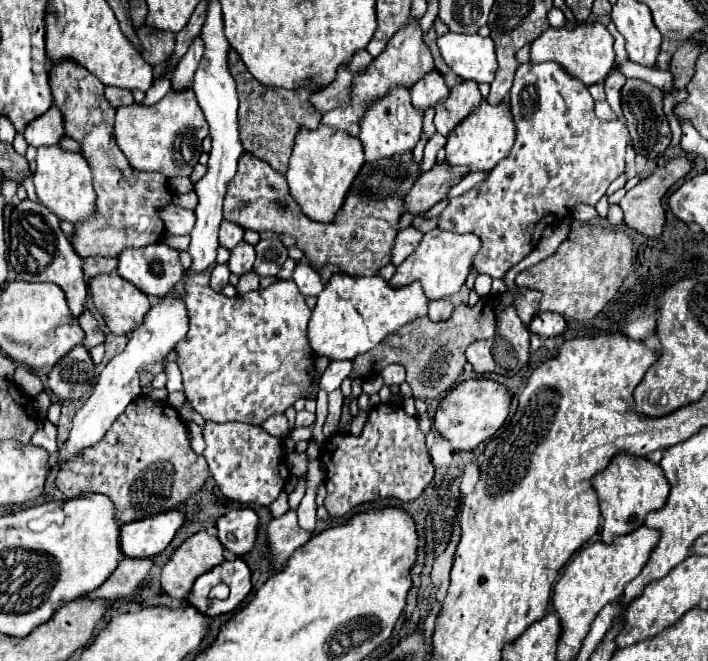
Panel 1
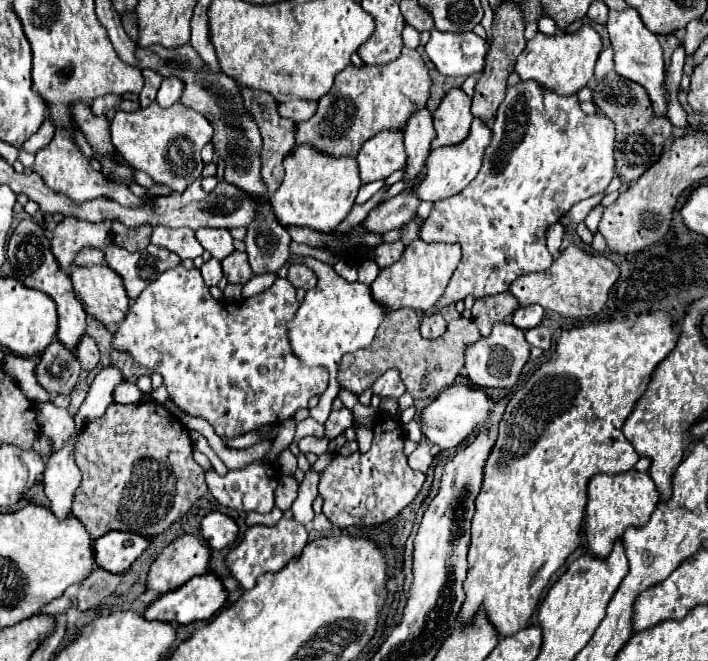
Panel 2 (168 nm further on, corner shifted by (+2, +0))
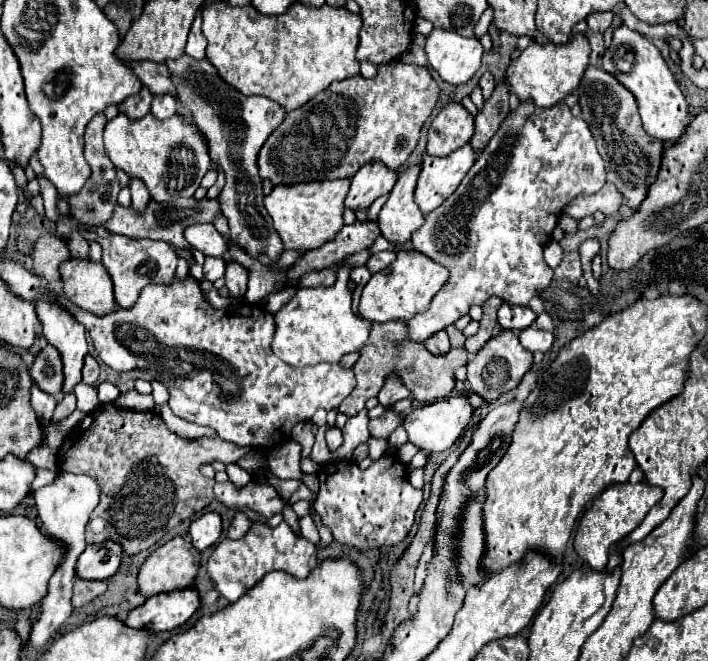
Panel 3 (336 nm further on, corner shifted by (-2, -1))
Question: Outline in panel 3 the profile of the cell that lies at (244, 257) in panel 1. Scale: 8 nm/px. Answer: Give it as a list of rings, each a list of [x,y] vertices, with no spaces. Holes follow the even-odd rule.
[[[233,262],[233,264],[227,264],[227,272],[225,272],[225,286],[227,286],[227,290],[229,290],[229,296],[233,298],[233,300],[237,300],[237,298],[241,298],[243,294],[245,294],[245,290],[247,290],[247,270],[241,266],[241,264],[237,264],[237,262]]]

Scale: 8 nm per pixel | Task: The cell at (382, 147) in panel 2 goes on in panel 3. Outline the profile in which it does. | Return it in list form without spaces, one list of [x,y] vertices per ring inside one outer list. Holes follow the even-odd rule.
[[[381,164],[363,166],[351,178],[351,188],[345,198],[345,208],[367,210],[379,196],[391,192],[395,180],[397,180],[395,170],[385,170]]]

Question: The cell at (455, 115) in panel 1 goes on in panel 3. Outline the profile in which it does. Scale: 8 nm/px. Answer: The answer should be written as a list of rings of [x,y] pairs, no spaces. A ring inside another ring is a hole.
[[[447,104],[431,122],[427,154],[447,156],[465,146],[473,136],[473,116],[461,104]]]

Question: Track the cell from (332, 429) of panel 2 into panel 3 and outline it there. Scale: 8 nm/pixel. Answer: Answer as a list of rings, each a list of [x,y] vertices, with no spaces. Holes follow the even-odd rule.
[[[327,424],[320,426],[315,435],[315,443],[311,450],[311,460],[313,462],[317,462],[317,464],[323,464],[323,462],[327,462],[329,460],[329,448],[327,448],[327,444],[325,444],[325,432],[329,429]]]

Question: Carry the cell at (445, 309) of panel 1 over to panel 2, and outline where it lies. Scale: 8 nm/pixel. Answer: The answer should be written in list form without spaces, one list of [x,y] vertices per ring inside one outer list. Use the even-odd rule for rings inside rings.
[[[433,313],[433,315],[423,315],[421,317],[421,335],[427,339],[435,339],[441,333],[445,333],[447,329],[447,321],[443,319],[441,313]]]

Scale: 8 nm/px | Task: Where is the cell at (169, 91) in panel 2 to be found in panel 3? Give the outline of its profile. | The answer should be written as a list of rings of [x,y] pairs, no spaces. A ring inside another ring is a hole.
[[[167,94],[165,96],[153,96],[151,114],[155,118],[159,118],[159,120],[165,120],[165,118],[175,116],[175,102],[173,102],[173,98],[169,98]]]

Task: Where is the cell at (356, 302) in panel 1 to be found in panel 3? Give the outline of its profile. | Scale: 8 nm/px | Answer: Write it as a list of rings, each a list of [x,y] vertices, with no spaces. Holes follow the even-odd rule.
[[[341,266],[331,288],[299,288],[295,296],[275,314],[273,352],[289,366],[309,366],[319,362],[339,362],[343,354],[361,350],[367,342],[371,322],[359,318],[351,308],[349,266]]]

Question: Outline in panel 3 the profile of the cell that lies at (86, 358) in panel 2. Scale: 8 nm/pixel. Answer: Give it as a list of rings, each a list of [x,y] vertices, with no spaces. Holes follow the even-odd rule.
[[[87,356],[85,358],[85,366],[83,366],[83,382],[85,384],[93,384],[99,376],[99,364],[93,356]]]

